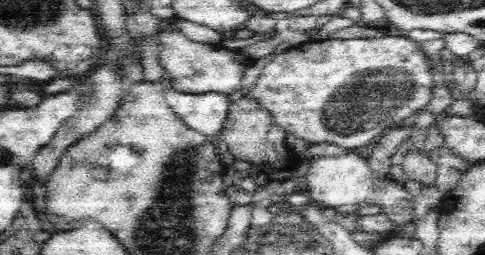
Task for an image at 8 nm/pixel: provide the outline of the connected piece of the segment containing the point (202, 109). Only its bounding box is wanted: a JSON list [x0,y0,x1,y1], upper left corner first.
[162,74,236,167]

